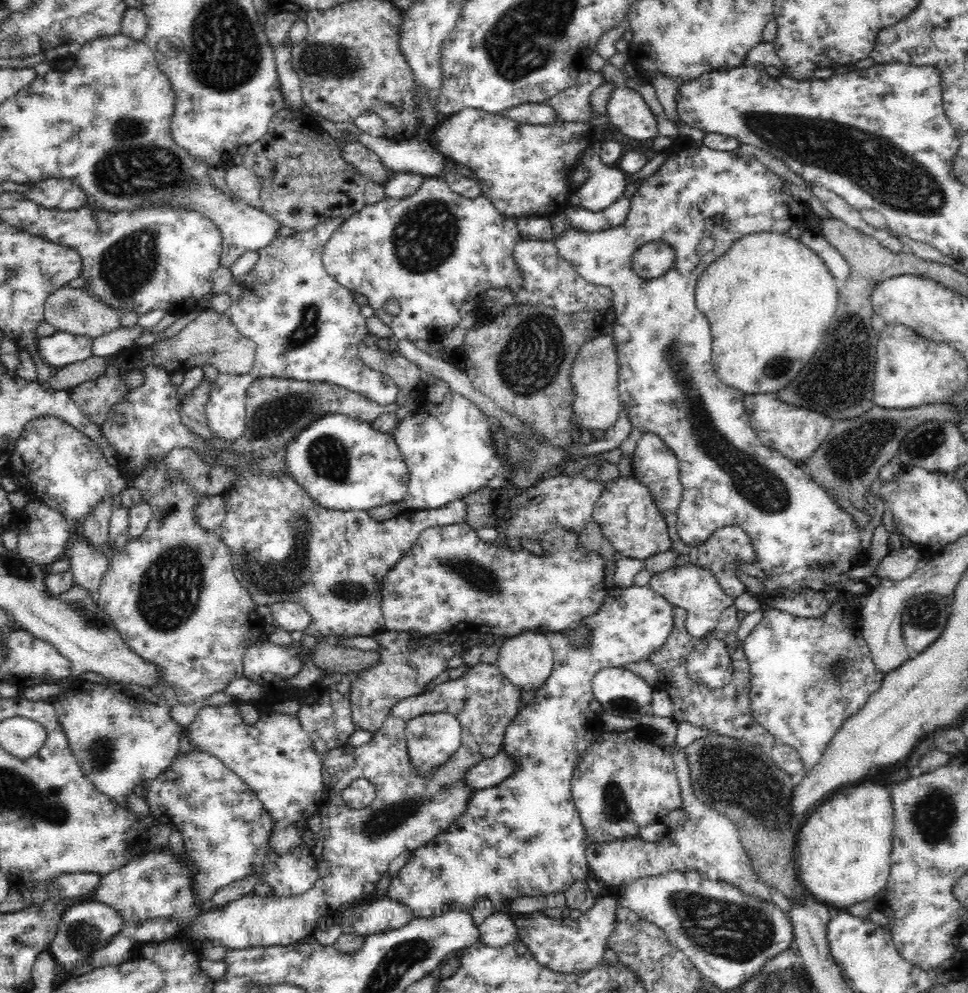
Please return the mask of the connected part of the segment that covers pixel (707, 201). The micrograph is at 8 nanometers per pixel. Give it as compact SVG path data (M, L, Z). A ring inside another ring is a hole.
M679 137L673 141L670 149L667 150L668 158L660 168L648 176L647 179L642 182L642 185L633 194L632 202L630 202L630 210L628 216L623 220L622 224L619 224L614 228L606 228L601 232L582 232L581 230L574 230L571 225L564 230L562 236L553 236L553 240L558 247L558 254L568 263L574 267L574 271L586 280L589 284L594 284L602 287L608 287L613 294L611 306L614 308L615 325L613 330L613 337L615 338L616 348L618 349L618 390L619 399L622 404L626 404L625 408L628 410L628 419L630 424L638 430L638 432L651 432L656 436L659 436L670 450L674 451L674 454L679 460L680 480L683 484L683 495L681 503L677 510L676 528L678 531L679 539L684 544L702 544L706 542L710 535L718 528L722 526L728 526L729 524L738 524L742 529L748 533L752 545L754 545L754 551L756 551L756 562L760 564L761 569L767 574L766 580L761 580L765 586L765 591L762 594L754 594L756 598L760 599L760 602L766 607L772 607L795 616L800 616L808 619L820 618L824 616L827 608L830 605L841 599L844 595L848 596L849 592L842 589L841 584L844 584L850 579L844 576L845 572L856 566L860 566L866 562L867 552L858 552L860 548L860 530L855 520L847 514L843 508L839 508L835 503L834 497L830 495L825 489L818 484L805 470L805 468L799 462L795 462L782 456L778 451L772 450L770 447L763 445L754 429L751 427L749 415L745 409L745 392L738 391L731 386L724 385L719 381L719 378L714 374L715 370L711 361L712 356L712 331L709 320L705 314L702 314L698 310L695 303L695 288L700 276L706 271L706 267L710 266L714 260L719 256L726 254L726 251L732 246L733 242L736 242L738 238L746 236L746 234L754 234L754 232L777 232L778 234L786 234L792 224L801 222L806 218L807 208L804 204L800 204L792 198L786 190L784 190L784 182L770 170L766 169L759 160L747 158L736 151L733 152L721 152L714 151L702 145L700 140L691 140L687 137ZM654 240L663 240L667 242L675 250L675 261L673 267L666 272L663 276L656 279L644 280L632 268L631 257L634 256L634 252L644 246L646 242L654 242ZM714 486L728 486L730 488L728 501L720 505L712 499L712 488ZM814 564L829 564L823 569L814 569Z

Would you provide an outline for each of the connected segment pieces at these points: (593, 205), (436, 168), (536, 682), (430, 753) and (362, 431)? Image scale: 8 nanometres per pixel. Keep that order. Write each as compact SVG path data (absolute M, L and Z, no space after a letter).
M594 139L582 152L580 165L588 169L590 176L569 194L570 207L578 206L592 212L601 212L624 195L630 176L622 173L616 166L607 166L601 162L602 143Z
M340 121L337 128L356 136L356 139L372 150L393 174L420 174L425 179L441 177L446 158L437 152L429 141L420 141L417 137L410 140L390 141L384 137L366 135L352 121Z
M536 631L522 632L519 636L503 638L499 642L499 658L496 663L500 672L522 693L538 691L553 670L553 651L548 638Z
M448 712L424 714L410 719L405 726L405 737L412 767L424 775L442 767L454 754L456 744L460 741L461 728L458 719Z
M328 414L328 416L322 416L320 420L314 420L314 422L306 425L304 431L299 432L290 442L287 442L286 448L285 459L289 473L294 477L294 480L298 481L298 484L302 485L302 487L306 489L306 492L308 492L310 497L312 497L316 503L330 510L367 511L370 510L370 508L376 508L388 503L402 501L407 488L409 487L409 470L400 454L399 446L393 437L393 433L376 432L370 423L362 422L346 415Z

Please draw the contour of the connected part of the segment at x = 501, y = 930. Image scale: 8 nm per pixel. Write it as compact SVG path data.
M493 909L478 927L479 942L484 946L502 948L517 938L515 913L509 910Z

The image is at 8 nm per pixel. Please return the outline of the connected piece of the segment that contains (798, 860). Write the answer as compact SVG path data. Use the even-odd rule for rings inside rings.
M866 779L844 786L816 806L796 832L794 863L799 881L810 892L813 900L818 904L827 904L833 912L873 900L886 886L890 874L893 828L893 798L890 788Z

